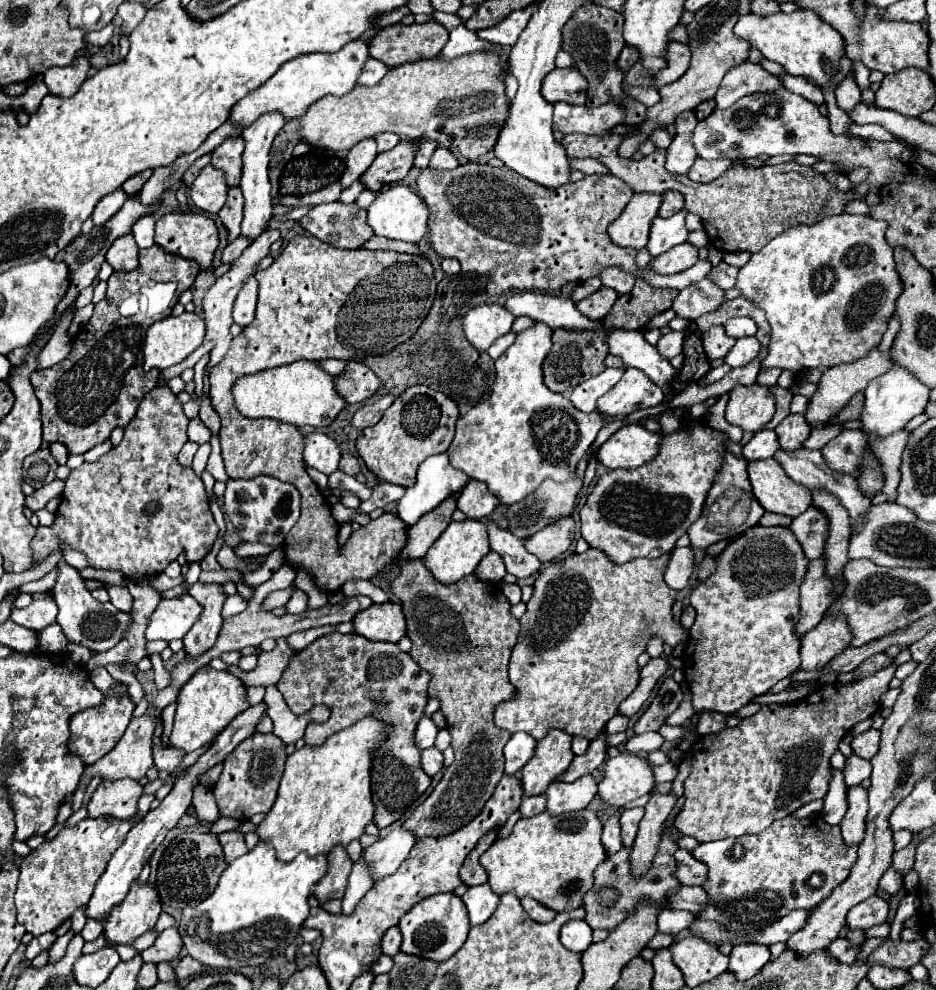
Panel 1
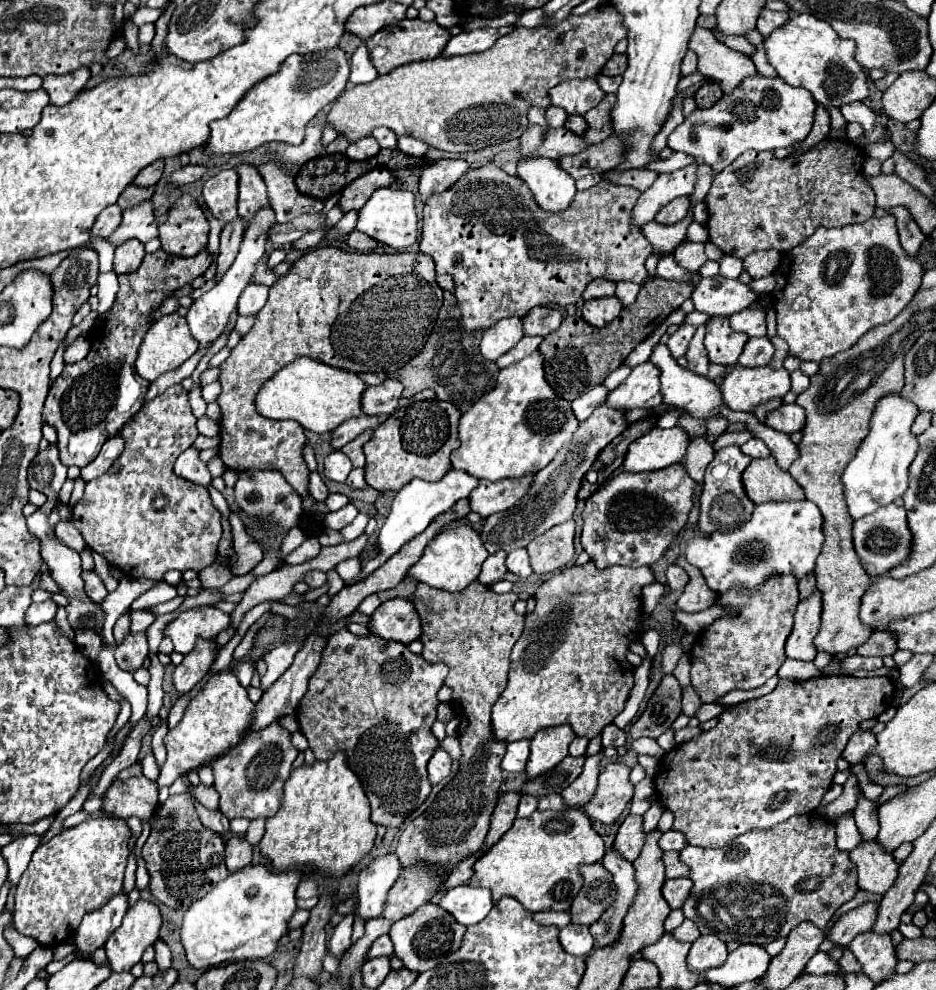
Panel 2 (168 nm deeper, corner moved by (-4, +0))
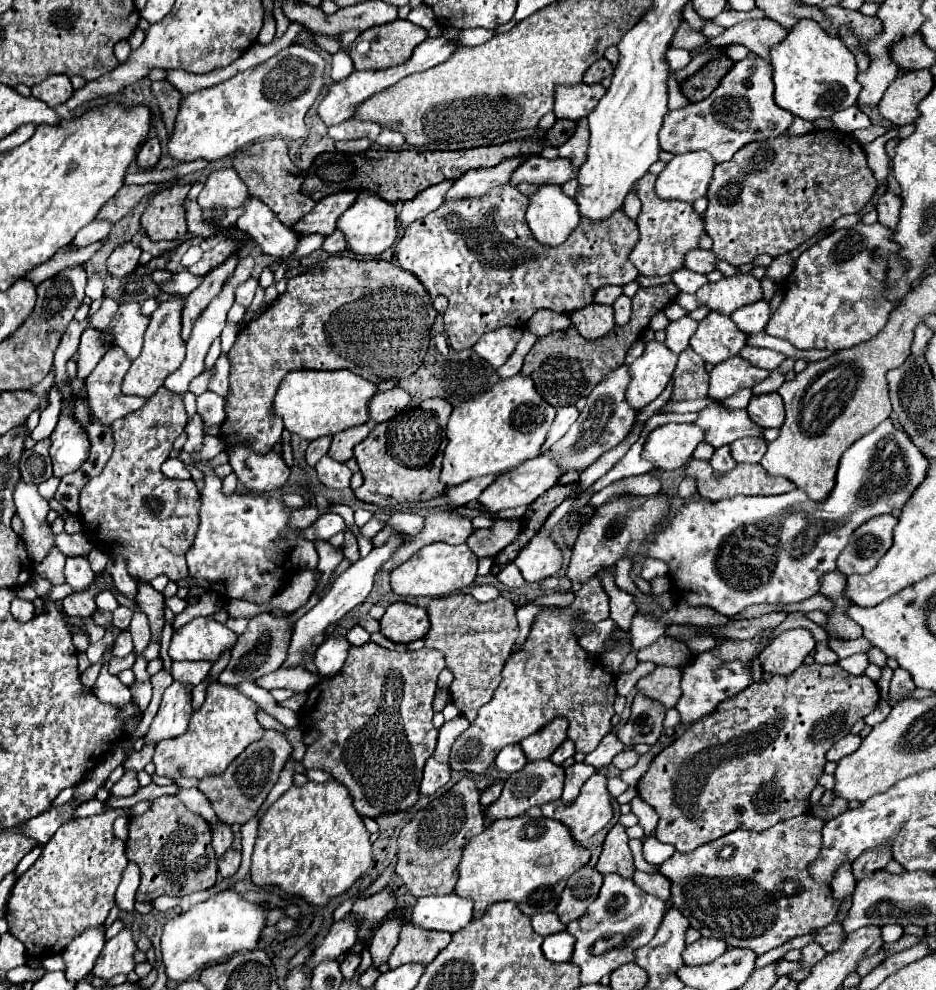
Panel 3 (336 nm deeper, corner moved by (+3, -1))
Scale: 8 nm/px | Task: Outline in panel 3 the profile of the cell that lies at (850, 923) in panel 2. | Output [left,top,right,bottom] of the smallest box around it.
[799,942,827,968]

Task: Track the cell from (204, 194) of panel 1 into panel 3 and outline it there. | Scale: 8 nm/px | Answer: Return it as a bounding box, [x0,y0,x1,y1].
[197,168,247,228]

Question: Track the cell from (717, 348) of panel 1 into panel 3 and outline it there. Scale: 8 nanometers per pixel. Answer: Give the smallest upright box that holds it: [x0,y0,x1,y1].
[691,312,747,364]

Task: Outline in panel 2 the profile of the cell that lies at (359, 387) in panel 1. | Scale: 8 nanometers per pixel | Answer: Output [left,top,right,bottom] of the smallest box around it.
[362,379,402,417]

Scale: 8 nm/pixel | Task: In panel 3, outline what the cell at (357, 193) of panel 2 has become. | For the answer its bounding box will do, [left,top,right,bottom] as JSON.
[293,192,357,236]

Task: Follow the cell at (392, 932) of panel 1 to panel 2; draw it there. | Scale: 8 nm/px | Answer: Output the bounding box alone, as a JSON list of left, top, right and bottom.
[368,935,394,959]

